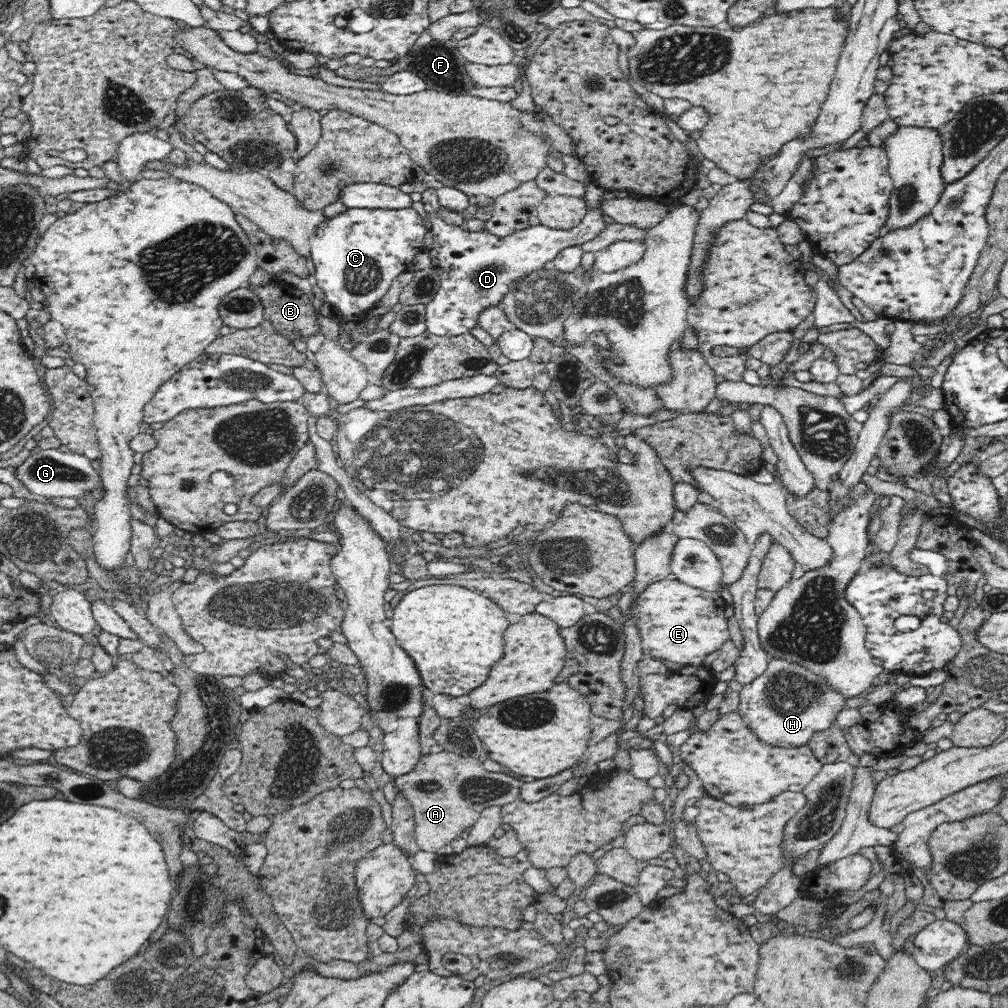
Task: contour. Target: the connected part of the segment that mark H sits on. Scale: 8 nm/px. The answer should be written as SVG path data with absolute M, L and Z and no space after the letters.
M774 656L769 658L764 674L760 674L747 685L742 685L742 689L738 693L740 705L736 712L742 716L744 723L748 723L748 731L752 731L762 743L784 749L803 747L814 735L834 726L836 716L845 710L848 700L843 694L834 690L823 676L799 664Z

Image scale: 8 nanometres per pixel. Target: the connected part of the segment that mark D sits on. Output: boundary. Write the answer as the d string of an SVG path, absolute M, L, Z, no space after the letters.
M436 189L420 192L421 202L434 234L432 247L427 251L431 266L439 274L441 282L439 291L425 304L427 331L436 336L468 333L468 330L478 326L482 308L498 305L514 280L549 266L561 250L596 238L609 221L602 209L593 209L587 211L580 224L571 230L562 231L538 225L516 231L507 237L496 237L486 232L468 232L465 227L444 223L439 215L442 206L436 192Z

